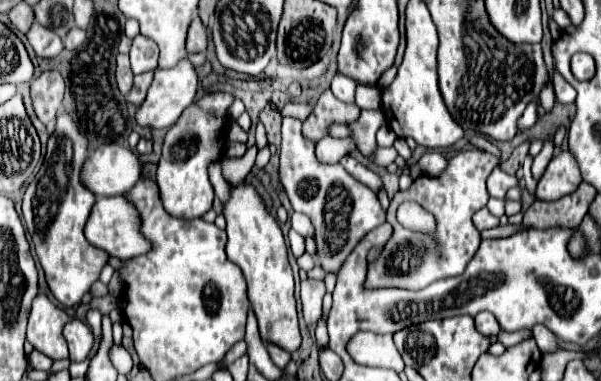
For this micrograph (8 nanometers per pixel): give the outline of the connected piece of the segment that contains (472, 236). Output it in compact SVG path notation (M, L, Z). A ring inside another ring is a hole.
M463 149L447 161L447 169L441 175L437 177L419 175L417 179L413 179L409 189L397 191L387 209L387 221L393 225L393 235L383 245L375 261L367 265L365 287L423 289L431 285L433 281L461 275L465 271L465 265L471 261L471 257L475 255L481 243L481 235L475 229L471 217L475 211L483 209L489 201L485 181L497 163L499 159L487 151ZM403 201L415 201L435 217L437 227L433 235L417 233L417 231L411 231L399 225L399 221L395 219L395 211Z

